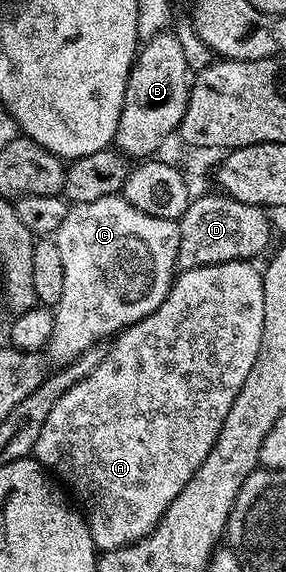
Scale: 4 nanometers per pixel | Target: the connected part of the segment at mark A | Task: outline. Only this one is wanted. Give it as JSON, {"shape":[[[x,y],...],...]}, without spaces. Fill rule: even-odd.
{"shape":[[[241,259],[220,265],[193,267],[181,272],[170,284],[170,292],[166,294],[161,305],[148,317],[129,324],[111,342],[115,343],[109,344],[104,361],[100,361],[100,365],[96,365],[96,369],[92,369],[92,373],[88,373],[79,383],[72,385],[72,389],[68,389],[68,393],[64,393],[64,397],[60,397],[56,405],[52,405],[52,413],[48,413],[44,429],[40,429],[40,437],[36,437],[32,455],[47,472],[53,473],[59,480],[62,478],[61,482],[69,488],[72,495],[74,490],[73,498],[84,512],[92,541],[99,552],[125,547],[147,534],[158,519],[164,517],[168,505],[176,501],[180,489],[184,489],[184,485],[192,481],[196,469],[200,469],[204,457],[208,457],[208,453],[214,448],[216,437],[224,425],[224,417],[228,417],[228,409],[232,409],[232,401],[236,401],[236,393],[240,393],[240,385],[244,385],[248,373],[252,373],[252,365],[256,365],[256,353],[260,353],[260,337],[264,333],[264,285],[262,271],[254,266],[253,262]]]}

